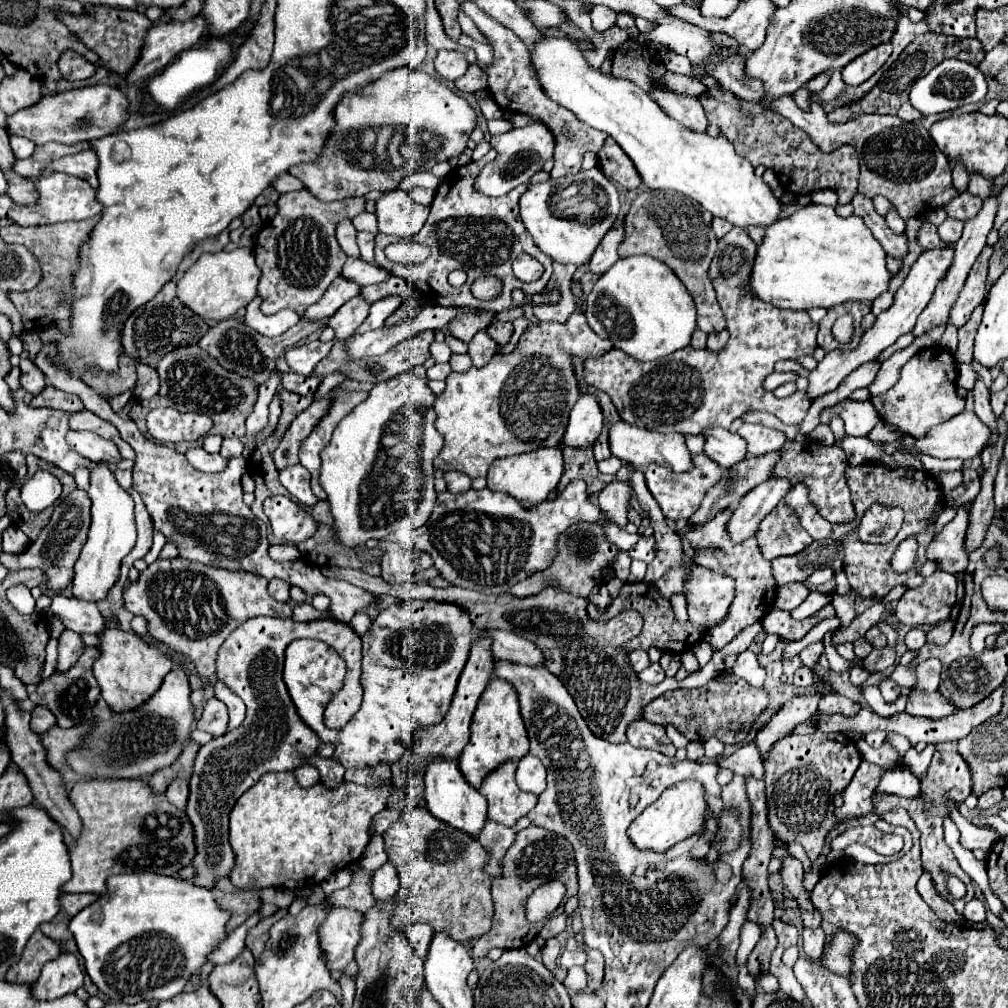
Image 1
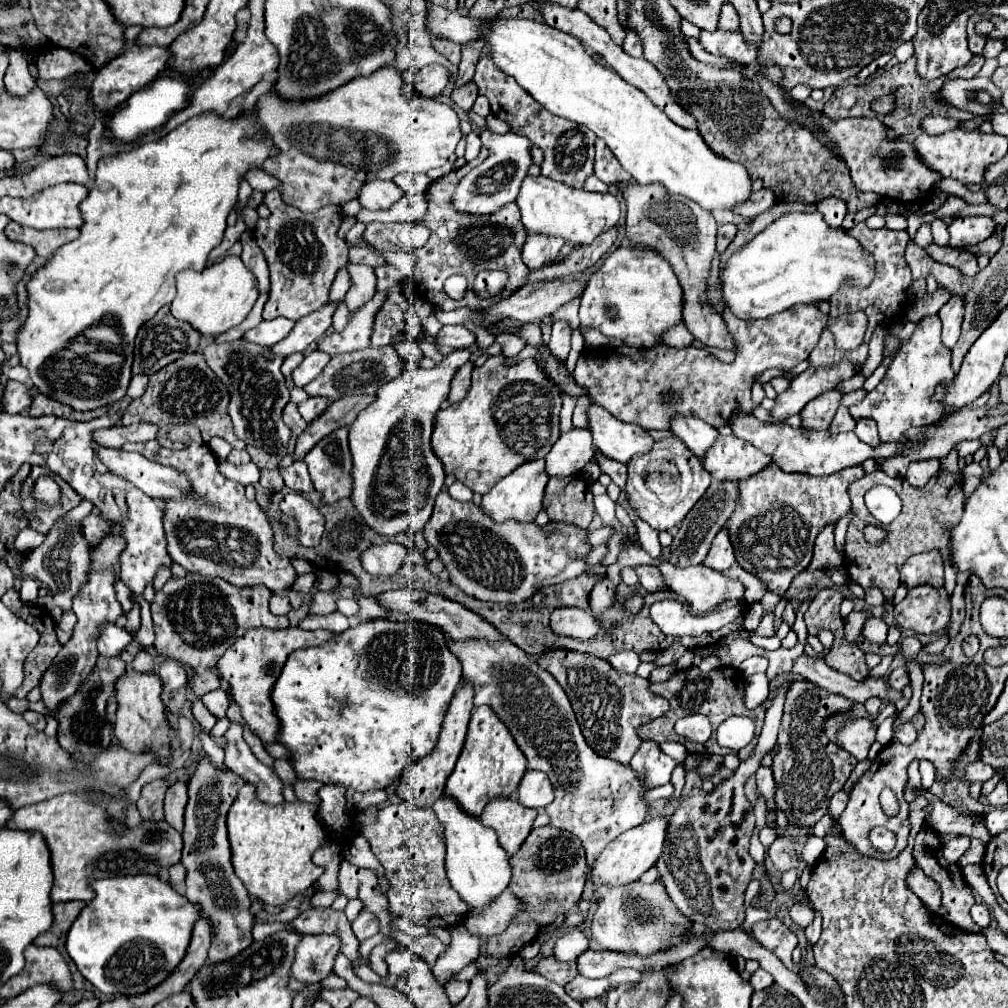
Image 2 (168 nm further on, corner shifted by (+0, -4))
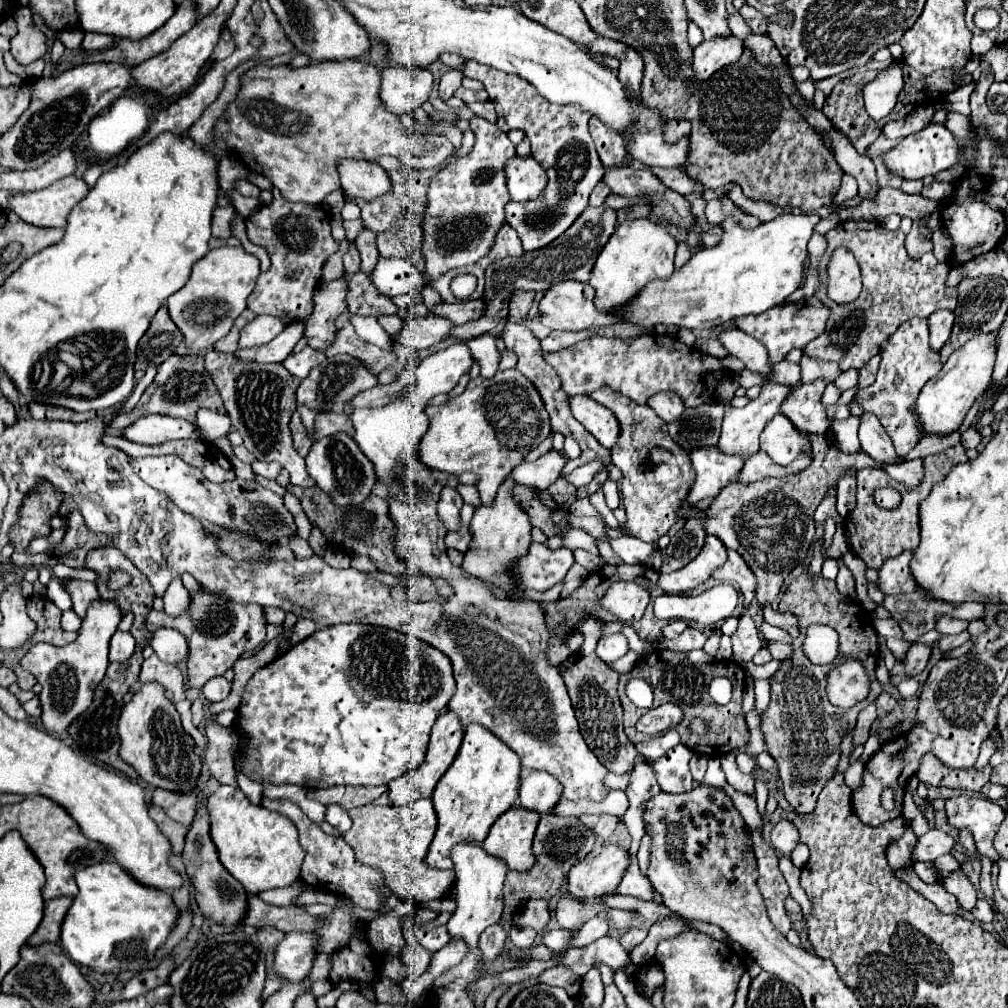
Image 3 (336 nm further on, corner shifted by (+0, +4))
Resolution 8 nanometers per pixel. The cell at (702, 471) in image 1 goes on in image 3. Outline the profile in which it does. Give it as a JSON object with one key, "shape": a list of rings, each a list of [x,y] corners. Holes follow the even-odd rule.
{"shape":[[[600,387],[598,391],[590,393],[590,397],[614,411],[620,423],[620,439],[616,441],[616,447],[610,449],[612,463],[624,475],[620,495],[626,509],[626,521],[620,523],[620,529],[628,537],[636,537],[646,543],[656,543],[676,523],[676,511],[684,507],[684,497],[688,495],[694,483],[690,455],[686,449],[682,449],[668,437],[666,423],[650,407],[632,403],[632,399],[620,395],[618,391],[612,391],[610,387]]]}

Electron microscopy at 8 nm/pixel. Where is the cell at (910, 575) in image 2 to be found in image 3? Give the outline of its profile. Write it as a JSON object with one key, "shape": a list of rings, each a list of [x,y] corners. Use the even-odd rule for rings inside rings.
{"shape":[[[904,551],[902,555],[884,561],[884,567],[880,567],[878,571],[878,585],[876,585],[884,595],[918,591],[916,581],[910,573],[910,559],[912,551]]]}

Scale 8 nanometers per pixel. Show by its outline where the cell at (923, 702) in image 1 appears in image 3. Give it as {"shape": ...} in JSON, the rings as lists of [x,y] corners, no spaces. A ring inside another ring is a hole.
{"shape":[[[778,635],[778,639],[770,639],[768,643],[766,643],[766,649],[770,651],[770,655],[774,657],[774,659],[778,659],[778,661],[784,661],[786,657],[790,657],[790,645],[786,643],[786,641],[780,641],[780,635]]]}

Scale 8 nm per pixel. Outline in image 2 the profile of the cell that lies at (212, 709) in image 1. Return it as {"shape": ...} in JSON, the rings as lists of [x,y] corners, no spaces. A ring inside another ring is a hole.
{"shape":[[[216,689],[216,691],[212,691],[212,693],[206,693],[206,695],[202,697],[202,701],[204,701],[204,705],[208,707],[208,711],[210,711],[216,719],[226,717],[226,709],[228,709],[228,705],[230,705],[226,691]]]}

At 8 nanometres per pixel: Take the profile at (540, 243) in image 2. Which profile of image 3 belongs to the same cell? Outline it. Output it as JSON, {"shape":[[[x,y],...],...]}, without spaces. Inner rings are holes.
{"shape":[[[466,61],[462,73],[470,79],[478,79],[480,83],[484,83],[490,101],[496,105],[498,125],[504,131],[522,129],[532,143],[532,157],[548,173],[548,185],[540,193],[540,197],[524,203],[510,201],[506,205],[506,223],[516,229],[524,251],[546,247],[556,237],[560,237],[578,219],[578,215],[582,215],[582,211],[588,207],[588,197],[592,189],[606,171],[588,133],[590,115],[588,111],[580,111],[580,107],[576,105],[560,107],[548,103],[548,99],[544,99],[524,79],[492,69],[488,65],[480,65],[476,61]]]}

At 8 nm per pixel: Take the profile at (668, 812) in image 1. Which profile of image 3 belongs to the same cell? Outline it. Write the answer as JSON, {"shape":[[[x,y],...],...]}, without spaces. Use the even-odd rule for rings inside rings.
{"shape":[[[596,845],[592,855],[574,865],[566,877],[568,893],[578,901],[594,901],[612,893],[630,865],[630,857],[616,845]]]}

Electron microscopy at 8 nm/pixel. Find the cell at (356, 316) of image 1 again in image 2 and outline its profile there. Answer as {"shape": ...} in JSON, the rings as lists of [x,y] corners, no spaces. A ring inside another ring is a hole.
{"shape":[[[348,261],[346,269],[352,277],[352,287],[346,293],[344,303],[346,303],[346,307],[352,315],[374,297],[374,293],[376,293],[376,275],[372,267],[360,263],[350,263]]]}

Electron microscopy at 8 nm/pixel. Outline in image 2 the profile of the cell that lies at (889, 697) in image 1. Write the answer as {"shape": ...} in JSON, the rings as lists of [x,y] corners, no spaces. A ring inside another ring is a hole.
{"shape":[[[898,667],[898,669],[894,669],[892,673],[890,673],[890,677],[888,677],[888,685],[892,687],[892,689],[898,689],[898,691],[902,691],[906,685],[908,685],[908,671],[906,671],[906,667]]]}

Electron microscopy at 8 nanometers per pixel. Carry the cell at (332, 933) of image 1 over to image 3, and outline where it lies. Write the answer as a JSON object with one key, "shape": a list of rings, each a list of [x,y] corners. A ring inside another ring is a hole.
{"shape":[[[292,933],[286,935],[276,947],[272,971],[284,983],[300,983],[312,969],[316,955],[316,935],[312,933]]]}

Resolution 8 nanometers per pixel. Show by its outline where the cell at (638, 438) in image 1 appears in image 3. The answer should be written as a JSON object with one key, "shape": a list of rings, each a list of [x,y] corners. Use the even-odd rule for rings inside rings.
{"shape":[[[588,395],[570,397],[570,409],[574,419],[578,419],[604,447],[612,447],[620,435],[620,425],[610,409],[592,401]]]}

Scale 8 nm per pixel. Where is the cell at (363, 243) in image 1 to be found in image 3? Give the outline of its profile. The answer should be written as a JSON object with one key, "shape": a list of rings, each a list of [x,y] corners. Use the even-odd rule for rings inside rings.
{"shape":[[[352,245],[352,249],[350,249],[350,253],[344,255],[344,271],[346,271],[348,275],[360,271],[360,255],[358,255],[358,249],[356,249],[354,245]]]}

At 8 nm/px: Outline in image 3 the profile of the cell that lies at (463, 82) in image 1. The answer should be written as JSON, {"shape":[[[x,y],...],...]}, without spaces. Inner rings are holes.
{"shape":[[[464,87],[456,89],[454,95],[458,99],[462,99],[464,103],[474,103],[474,101],[484,101],[486,99],[486,93],[484,91],[470,91],[470,89],[464,89]]]}

